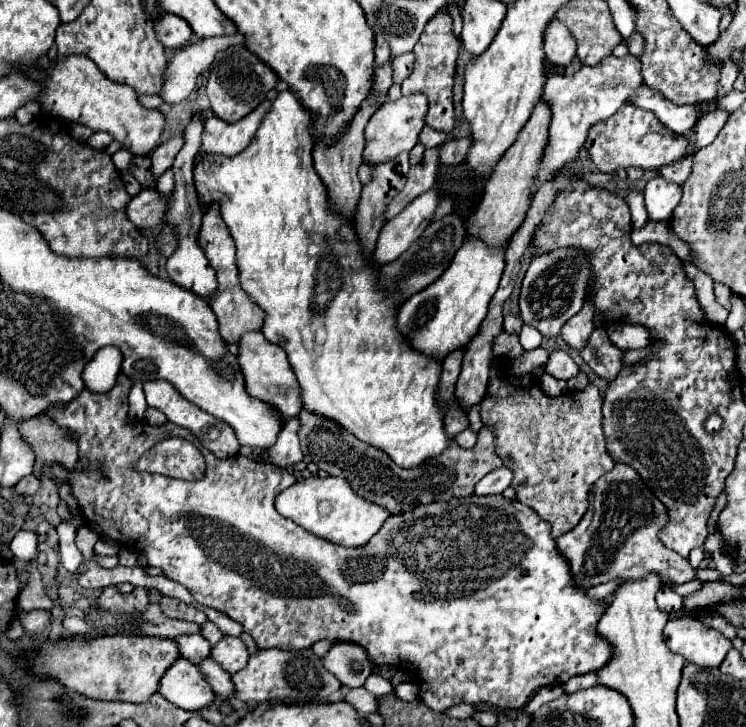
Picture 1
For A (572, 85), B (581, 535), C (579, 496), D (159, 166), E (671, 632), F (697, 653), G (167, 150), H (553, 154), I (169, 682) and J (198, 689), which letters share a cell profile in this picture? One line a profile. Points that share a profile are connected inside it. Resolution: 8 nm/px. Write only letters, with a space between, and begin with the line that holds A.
A H
B
C
D G
E F
I J

